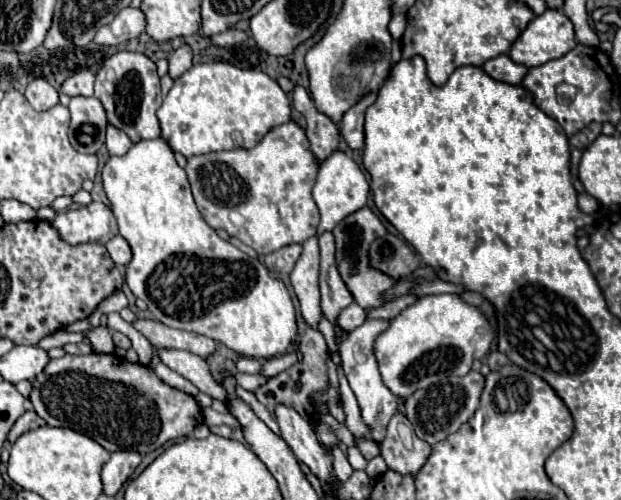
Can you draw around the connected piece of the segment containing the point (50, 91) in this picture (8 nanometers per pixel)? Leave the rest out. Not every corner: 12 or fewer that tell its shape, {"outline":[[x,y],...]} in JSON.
{"outline":[[36,78],[24,96],[34,110],[58,104],[58,92],[44,78]]}

